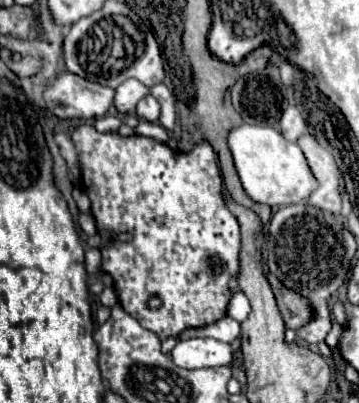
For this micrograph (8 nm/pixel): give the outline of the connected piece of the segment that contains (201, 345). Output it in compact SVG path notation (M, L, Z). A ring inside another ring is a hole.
M183 339L171 351L173 363L183 369L221 367L231 363L231 347L217 339Z

